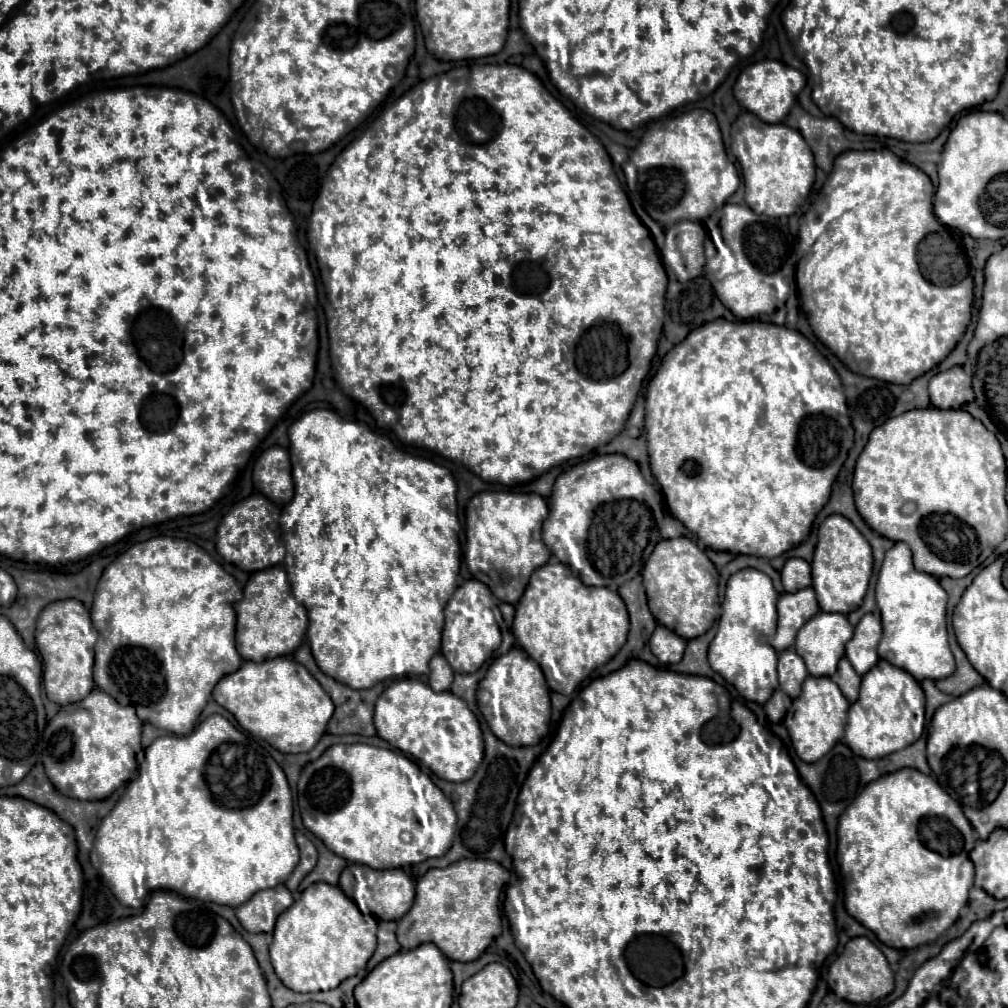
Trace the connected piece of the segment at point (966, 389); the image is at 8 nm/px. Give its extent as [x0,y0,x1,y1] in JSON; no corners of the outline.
[929,367,975,409]

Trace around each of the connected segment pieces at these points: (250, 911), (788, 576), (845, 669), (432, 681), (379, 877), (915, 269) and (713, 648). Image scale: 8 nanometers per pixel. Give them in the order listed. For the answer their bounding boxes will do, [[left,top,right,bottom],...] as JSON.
[[235,885,293,932],[781,557,811,593],[833,657,861,703],[429,653,453,691],[339,863,415,921],[796,149,973,385],[709,569,777,705]]

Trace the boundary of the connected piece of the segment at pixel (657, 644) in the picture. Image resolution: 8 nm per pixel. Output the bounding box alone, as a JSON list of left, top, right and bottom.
[649,625,687,665]

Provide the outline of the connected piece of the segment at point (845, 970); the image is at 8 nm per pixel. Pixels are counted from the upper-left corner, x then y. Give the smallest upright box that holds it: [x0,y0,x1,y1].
[827,937,893,1003]

